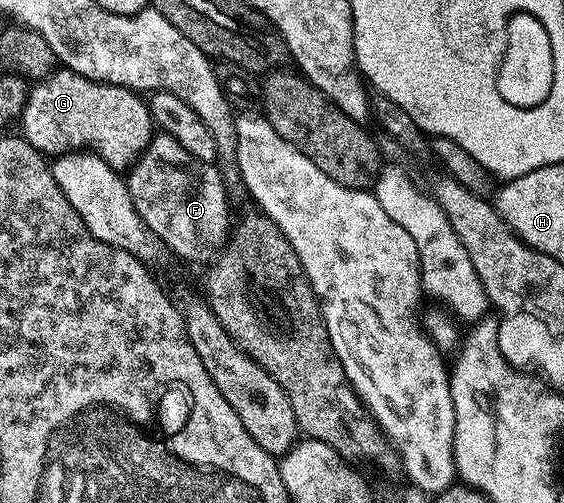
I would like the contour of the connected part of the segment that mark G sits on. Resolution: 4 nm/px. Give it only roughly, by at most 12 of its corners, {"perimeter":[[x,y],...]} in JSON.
{"perimeter":[[67,67],[30,87],[20,135],[125,170],[155,135],[132,88]]}

